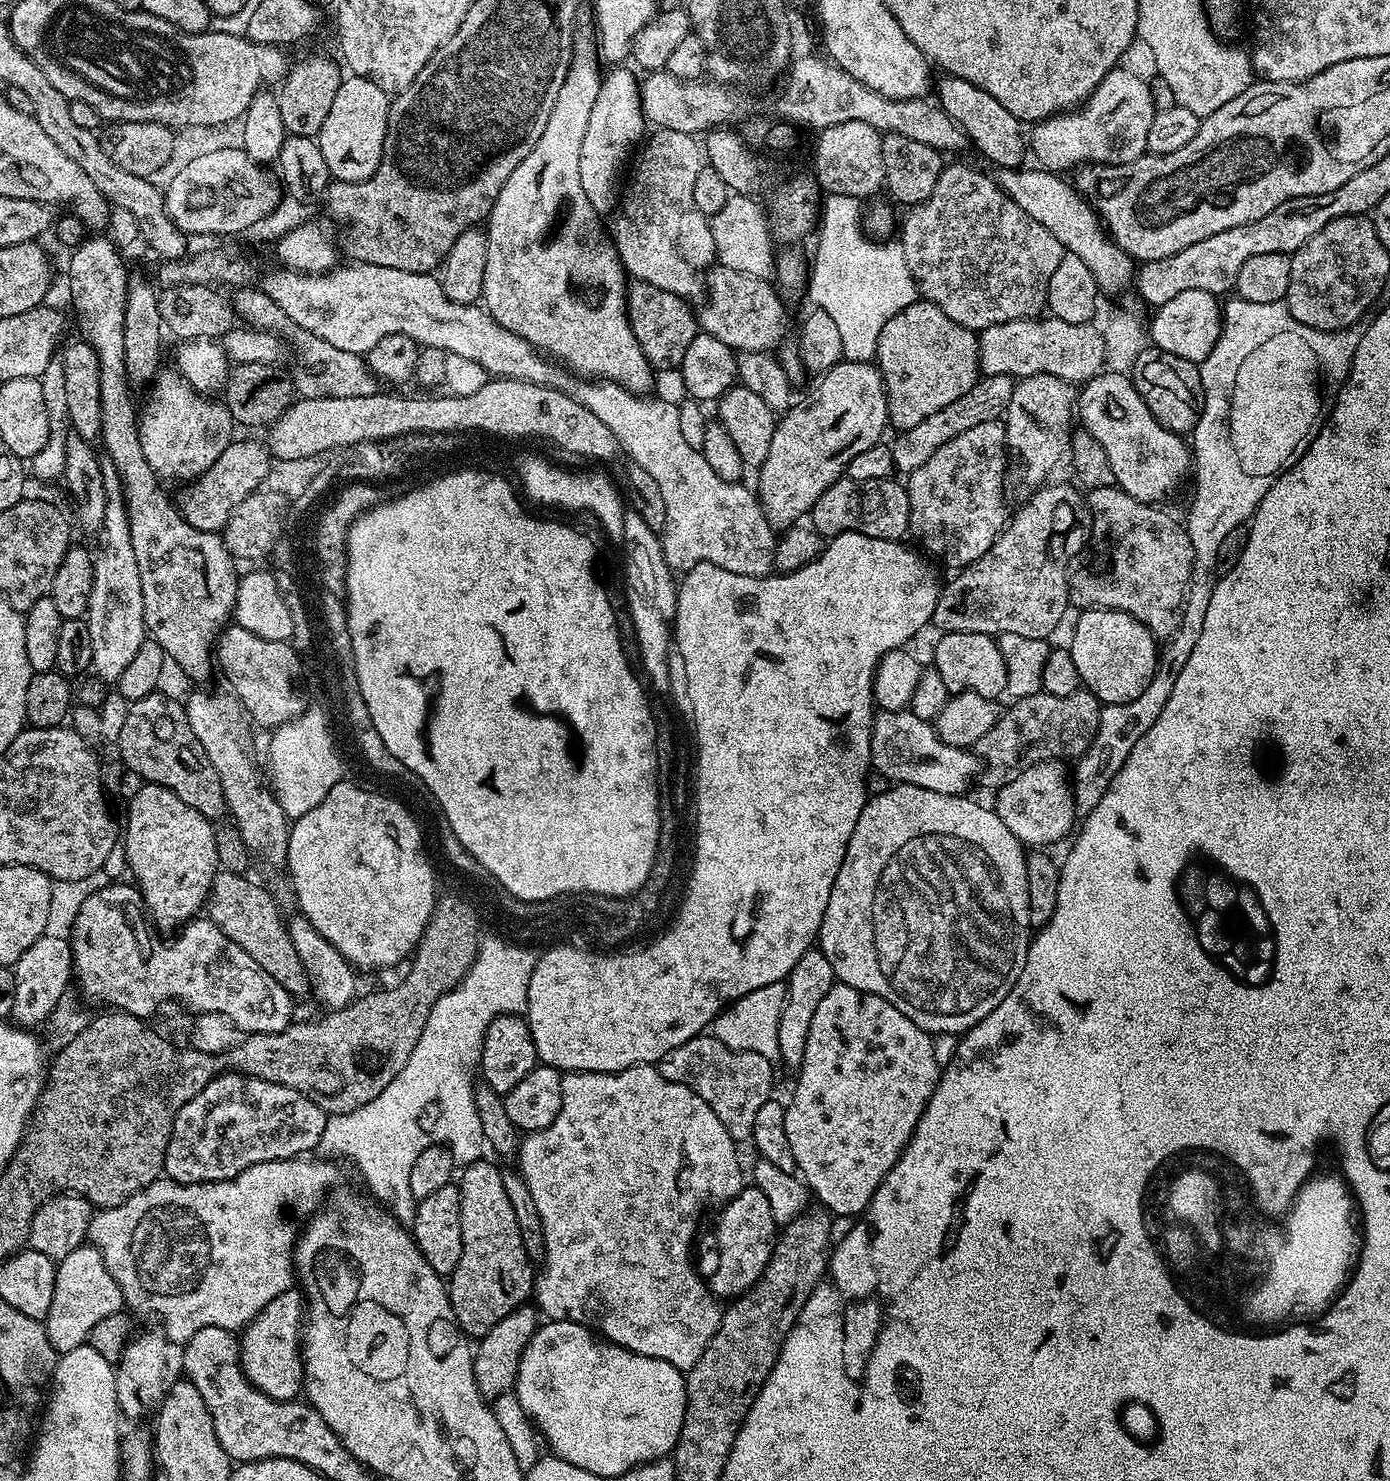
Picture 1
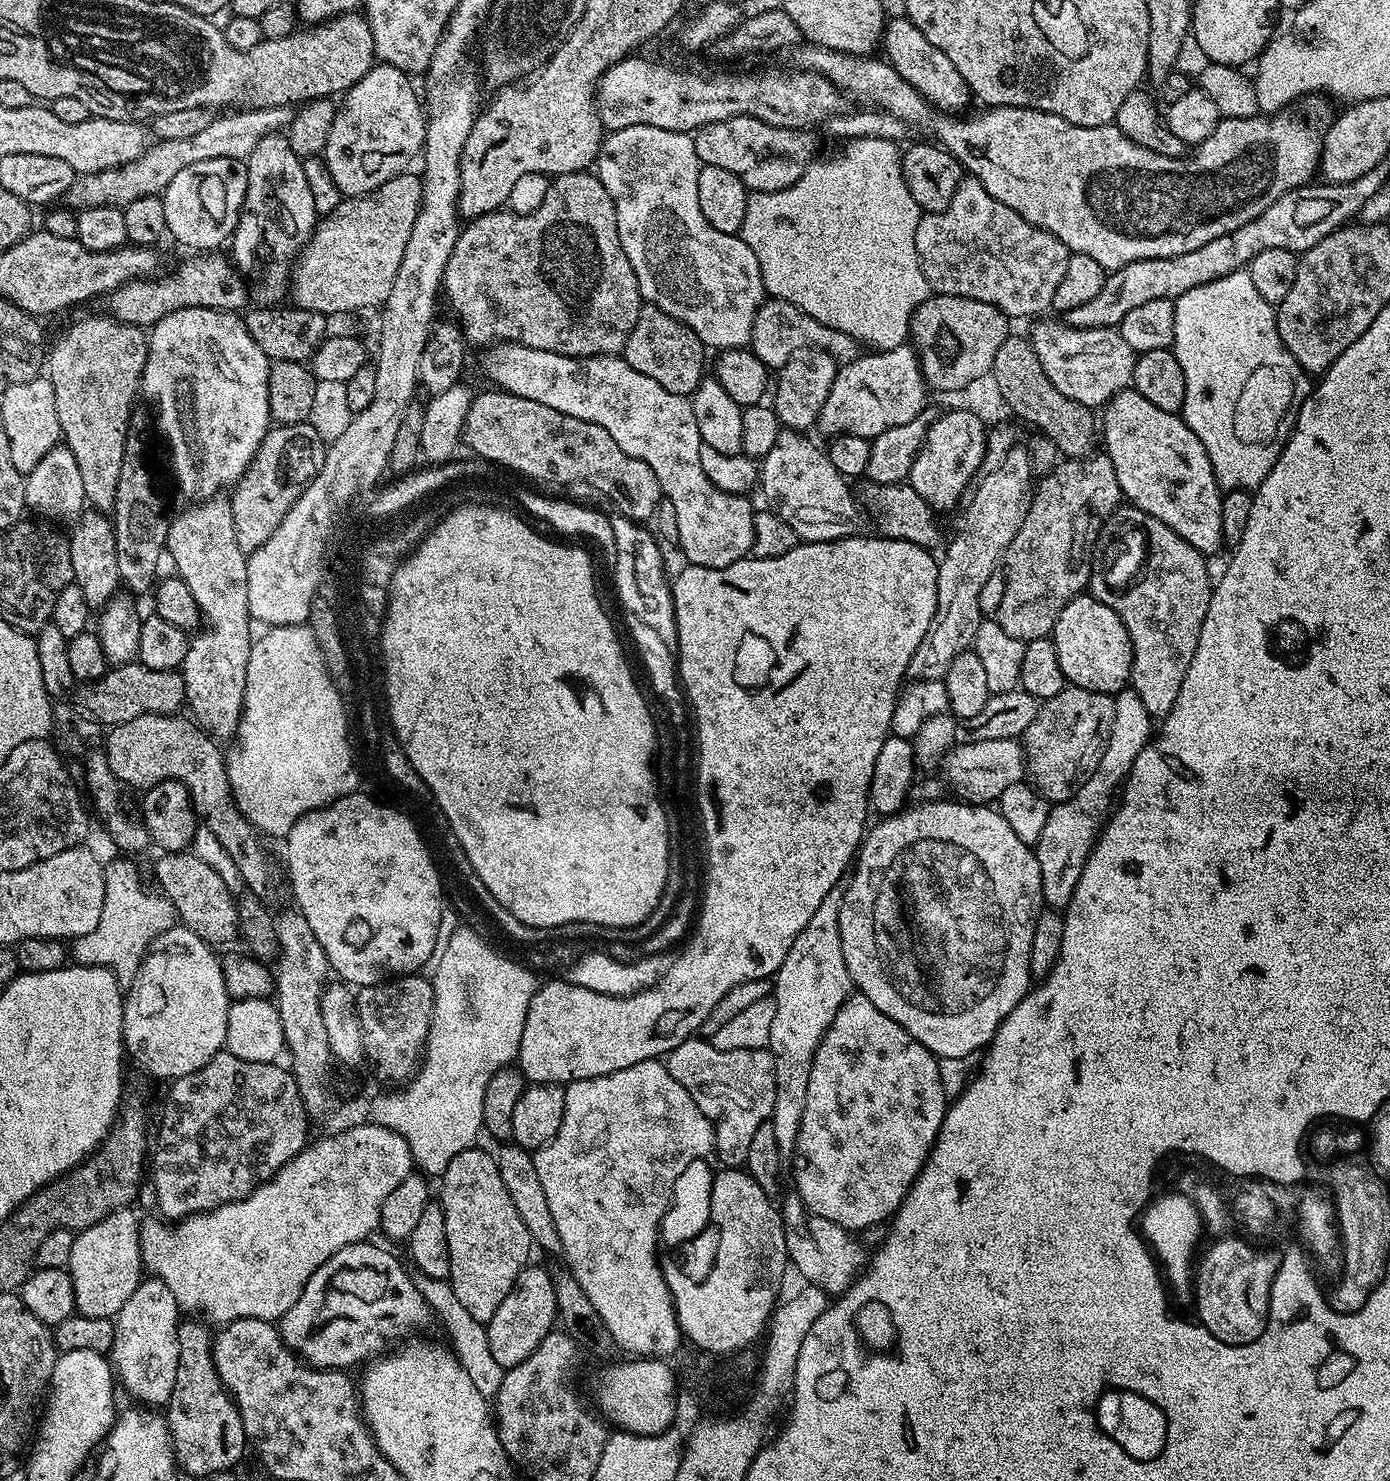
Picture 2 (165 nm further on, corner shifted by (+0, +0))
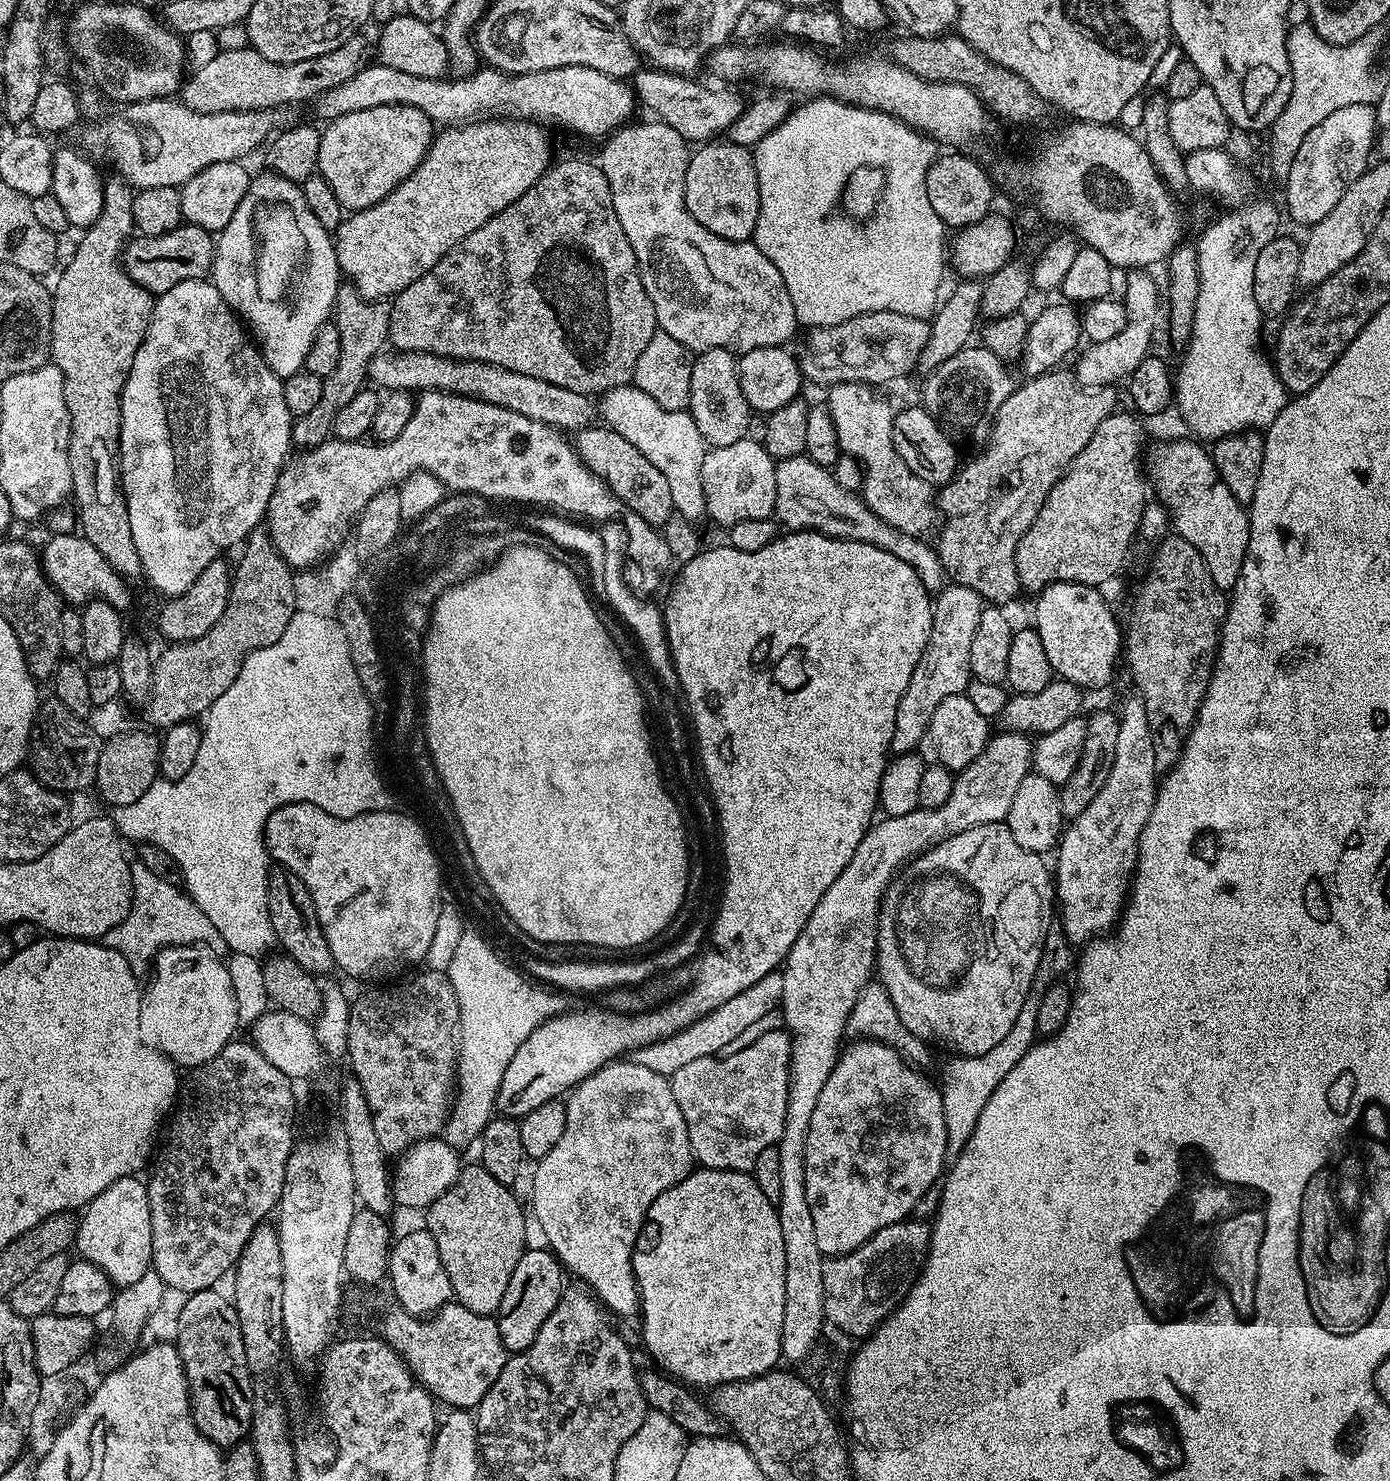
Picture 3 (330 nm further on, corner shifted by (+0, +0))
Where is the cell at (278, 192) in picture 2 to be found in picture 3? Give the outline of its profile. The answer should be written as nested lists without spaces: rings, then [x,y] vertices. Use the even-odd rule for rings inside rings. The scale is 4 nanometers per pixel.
[[[271,170],[265,171],[265,173],[265,176],[260,176],[257,180],[255,177],[249,183],[242,202],[238,202],[238,210],[234,210],[234,218],[230,218],[230,222],[226,222],[224,229],[215,237],[216,257],[212,259],[210,280],[211,283],[216,285],[218,294],[222,294],[222,298],[229,308],[246,325],[256,347],[260,349],[260,353],[264,356],[266,366],[270,366],[270,370],[274,370],[276,376],[287,378],[302,371],[306,358],[310,354],[310,346],[314,346],[314,338],[318,334],[318,330],[322,325],[329,323],[336,307],[336,295],[342,283],[342,273],[336,257],[333,233],[324,228],[322,222],[318,222],[318,218],[314,218],[310,206],[306,206],[303,187],[297,181],[282,178]]]

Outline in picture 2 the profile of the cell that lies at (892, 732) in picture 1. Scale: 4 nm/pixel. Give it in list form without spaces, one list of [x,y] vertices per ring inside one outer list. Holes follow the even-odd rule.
[[[983,740],[973,744],[957,743],[942,765],[943,779],[957,792],[961,801],[981,806],[991,805],[999,801],[1002,790],[1006,786],[1021,783],[1027,771],[1027,762],[1023,745],[1017,740]]]

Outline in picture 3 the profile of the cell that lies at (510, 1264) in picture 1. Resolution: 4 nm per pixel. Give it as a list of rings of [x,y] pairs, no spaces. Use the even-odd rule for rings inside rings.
[[[483,1166],[475,1167],[465,1167],[454,1186],[426,1209],[426,1227],[434,1242],[438,1242],[438,1254],[442,1254],[442,1266],[446,1266],[446,1275],[450,1277],[455,1303],[466,1306],[466,1310],[474,1310],[479,1316],[492,1316],[502,1306],[502,1294],[506,1294],[506,1286],[510,1286],[510,1274],[514,1274],[514,1266],[518,1266],[518,1258],[522,1258],[526,1250],[526,1208],[520,1205],[509,1185],[498,1182]]]

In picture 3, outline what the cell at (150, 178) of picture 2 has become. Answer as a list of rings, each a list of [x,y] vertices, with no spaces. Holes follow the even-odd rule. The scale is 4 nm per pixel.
[[[369,62],[365,68],[358,70],[358,74],[354,74],[354,78],[350,78],[350,82],[342,82],[342,86],[334,86],[330,90],[326,90],[320,96],[316,97],[314,107],[316,107],[317,121],[331,122],[342,118],[351,112],[358,110],[374,110],[374,106],[390,106],[391,104],[401,104],[402,106],[414,106],[418,110],[422,110],[422,114],[426,114],[431,118],[433,125],[436,126],[459,126],[465,122],[471,122],[477,118],[511,118],[513,120],[530,120],[533,122],[556,122],[569,128],[572,132],[577,132],[580,136],[600,136],[599,138],[607,137],[609,134],[616,131],[617,128],[627,125],[633,119],[632,111],[638,108],[638,101],[636,93],[633,91],[633,85],[625,82],[619,76],[607,76],[602,74],[602,70],[590,70],[590,66],[558,66],[554,70],[538,70],[537,72],[517,72],[509,75],[506,72],[499,72],[498,69],[491,66],[481,67],[467,78],[460,78],[464,80],[448,80],[449,78],[434,77],[414,77],[411,74],[406,74],[405,71],[394,70],[392,66],[381,62]]]

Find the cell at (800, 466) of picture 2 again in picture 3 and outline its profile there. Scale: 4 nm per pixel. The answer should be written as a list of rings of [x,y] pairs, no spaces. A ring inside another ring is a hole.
[[[806,454],[777,460],[775,466],[777,502],[774,516],[783,527],[785,524],[785,529],[793,532],[821,532],[836,540],[876,544],[882,550],[894,554],[894,558],[902,558],[902,562],[906,562],[906,566],[910,566],[914,574],[918,574],[928,593],[935,594],[944,589],[946,573],[931,543],[926,544],[925,539],[911,536],[882,522],[865,506],[863,499],[855,491],[840,486],[829,469],[818,466],[818,462],[814,462]]]

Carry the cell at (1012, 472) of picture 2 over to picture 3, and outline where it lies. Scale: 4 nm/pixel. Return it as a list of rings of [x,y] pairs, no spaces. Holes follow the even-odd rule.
[[[948,582],[942,591],[935,593],[928,645],[922,650],[922,658],[918,658],[918,666],[914,666],[914,674],[910,674],[910,682],[898,702],[892,735],[893,753],[917,751],[940,703],[951,696],[967,693],[968,682],[972,679],[970,642],[974,642],[974,630],[978,630],[978,618],[985,607],[986,601],[970,590],[970,586]]]

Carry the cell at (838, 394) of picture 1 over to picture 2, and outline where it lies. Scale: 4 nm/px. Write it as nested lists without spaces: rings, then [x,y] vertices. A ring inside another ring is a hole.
[[[906,342],[885,352],[872,350],[847,361],[837,371],[830,398],[822,406],[818,429],[825,438],[833,436],[866,436],[873,438],[894,426],[917,418],[926,407],[924,399],[930,396],[920,369],[920,357],[915,348]]]

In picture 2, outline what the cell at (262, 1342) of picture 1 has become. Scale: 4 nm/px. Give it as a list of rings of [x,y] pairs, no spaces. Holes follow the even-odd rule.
[[[372,1243],[342,1246],[338,1254],[322,1262],[310,1274],[298,1302],[280,1317],[278,1327],[284,1345],[304,1363],[314,1368],[352,1370],[355,1364],[379,1357],[387,1344],[407,1341],[415,1328],[433,1323],[432,1312],[418,1294],[415,1279],[408,1277],[399,1258]]]

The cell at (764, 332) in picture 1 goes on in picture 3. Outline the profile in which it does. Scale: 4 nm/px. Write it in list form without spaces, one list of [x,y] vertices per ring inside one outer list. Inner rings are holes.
[[[867,312],[838,326],[811,329],[804,340],[804,349],[798,352],[800,370],[805,381],[813,380],[816,384],[824,384],[823,386],[853,383],[881,386],[887,380],[900,380],[912,371],[917,371],[920,355],[924,352],[931,333],[927,319],[915,320],[897,312]]]

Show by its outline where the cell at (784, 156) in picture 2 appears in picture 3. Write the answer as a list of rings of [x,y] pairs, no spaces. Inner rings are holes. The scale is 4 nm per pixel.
[[[642,68],[632,77],[633,91],[637,101],[656,112],[661,123],[670,126],[681,134],[690,144],[707,143],[733,124],[744,112],[746,104],[741,98],[726,90],[710,90],[708,87],[692,81],[684,74],[665,72],[664,69]]]

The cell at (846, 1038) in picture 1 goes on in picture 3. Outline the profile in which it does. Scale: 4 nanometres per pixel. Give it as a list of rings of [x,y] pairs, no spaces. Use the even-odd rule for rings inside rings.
[[[856,1038],[851,1042],[853,1044],[849,1048],[847,1045],[837,1056],[834,1070],[830,1078],[826,1078],[826,1086],[822,1086],[822,1094],[818,1094],[814,1114],[810,1114],[810,1130],[806,1134],[806,1202],[810,1202],[810,1215],[814,1217],[814,1235],[818,1242],[818,1250],[826,1258],[855,1252],[858,1246],[862,1246],[870,1237],[878,1234],[878,1230],[897,1224],[899,1220],[909,1219],[915,1203],[923,1200],[928,1191],[937,1187],[950,1156],[947,1148],[946,1114],[942,1110],[939,1087],[936,1084],[932,1085],[920,1073],[923,1071],[919,1067],[909,1064],[889,1044],[883,1044],[882,1041],[871,1038]]]

